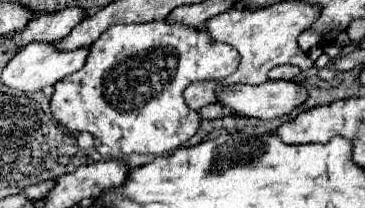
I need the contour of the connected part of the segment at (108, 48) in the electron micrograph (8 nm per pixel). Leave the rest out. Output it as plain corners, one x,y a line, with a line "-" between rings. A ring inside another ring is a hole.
169,21
109,27
109,31
105,31
105,35
101,35
89,51
85,67
55,85
51,113
69,131
89,131
95,139
95,149
103,159
119,159
131,153
165,155
187,143
201,127
201,115
189,109
183,99
183,91
195,81
221,81
233,75
239,67
237,49
211,39
205,29

